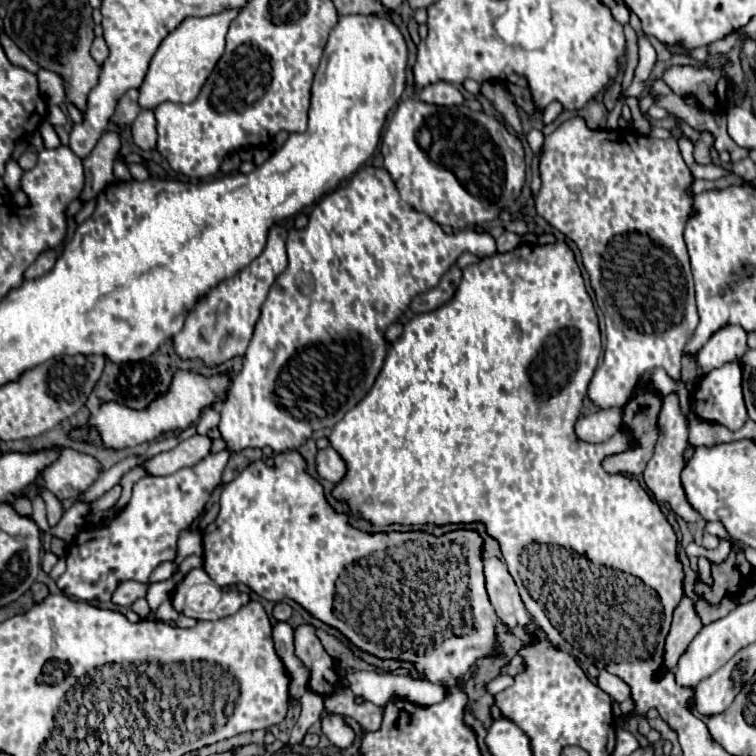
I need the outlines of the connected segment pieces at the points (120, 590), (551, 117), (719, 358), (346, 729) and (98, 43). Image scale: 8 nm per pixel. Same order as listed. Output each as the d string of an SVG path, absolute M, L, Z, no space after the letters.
M124 582L116 588L114 596L112 596L112 602L118 604L118 606L132 606L138 598L146 596L146 584L140 584L140 582Z
M558 101L552 102L543 112L543 123L545 125L550 124L561 114L562 111L563 106Z
M728 324L720 328L698 352L698 376L740 358L746 350L748 346L744 328L740 328L738 324Z
M326 714L322 718L322 732L338 748L350 748L354 744L354 730L342 714Z
M94 38L90 52L92 52L92 58L94 58L98 64L102 64L102 62L108 58L108 46L106 46L106 42L104 42L102 38Z

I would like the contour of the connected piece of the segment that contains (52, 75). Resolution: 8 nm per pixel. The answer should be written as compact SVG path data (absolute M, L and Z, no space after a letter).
M40 68L38 80L40 80L40 90L44 92L48 102L58 104L58 98L66 98L66 84L64 84L64 78L60 74Z

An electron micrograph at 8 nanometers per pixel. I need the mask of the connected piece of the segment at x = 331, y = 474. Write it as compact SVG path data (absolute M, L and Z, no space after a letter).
M334 448L318 450L316 470L318 470L318 476L320 476L322 480L334 482L334 484L338 484L338 482L348 474L346 460L344 460Z

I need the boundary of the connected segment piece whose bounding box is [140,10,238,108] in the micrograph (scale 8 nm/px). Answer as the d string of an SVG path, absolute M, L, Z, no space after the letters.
M224 10L220 14L186 18L176 30L172 30L156 50L144 84L140 86L140 106L156 108L160 102L194 102L206 78L212 74L216 62L224 54L224 38L230 22L236 18L238 10Z

